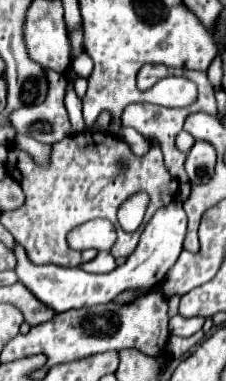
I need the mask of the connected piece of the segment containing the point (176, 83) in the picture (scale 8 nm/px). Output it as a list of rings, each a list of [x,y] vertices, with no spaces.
[[[165,77],[141,93],[143,101],[161,107],[187,107],[197,101],[197,85],[185,77]]]

